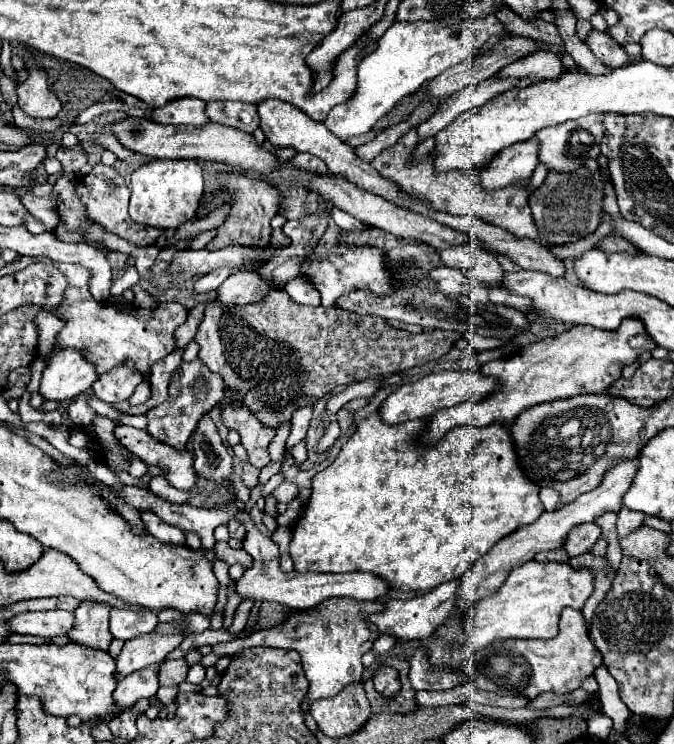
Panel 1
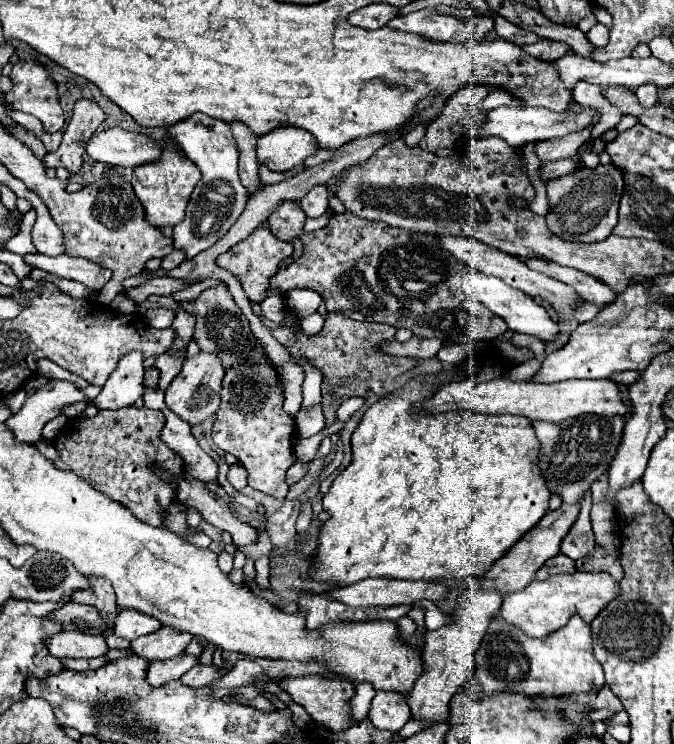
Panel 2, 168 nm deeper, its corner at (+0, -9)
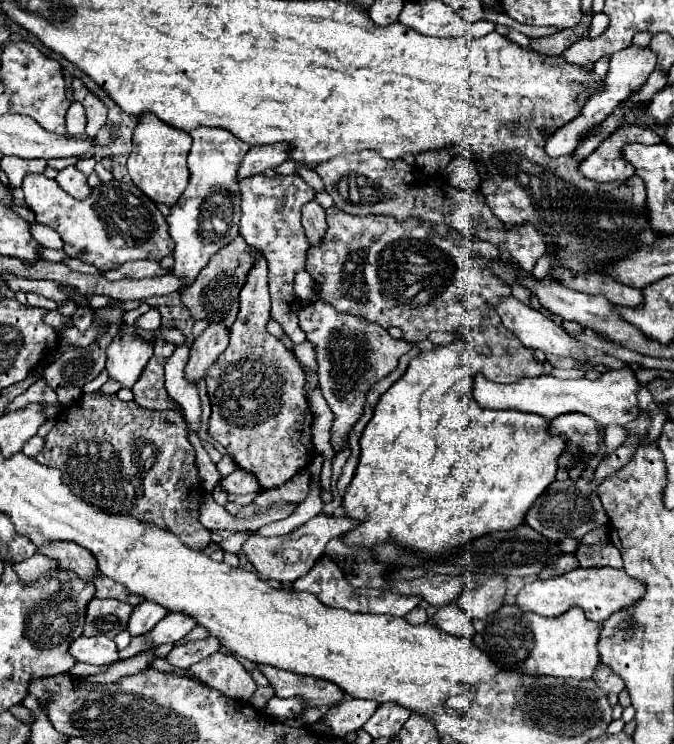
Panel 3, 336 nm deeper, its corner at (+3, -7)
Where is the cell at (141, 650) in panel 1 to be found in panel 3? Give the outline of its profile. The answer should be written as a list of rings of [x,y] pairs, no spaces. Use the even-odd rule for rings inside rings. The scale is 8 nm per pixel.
[[[166,614],[166,618],[162,618],[148,634],[144,634],[144,638],[150,644],[176,644],[180,638],[184,638],[192,628],[196,626],[196,622],[186,616],[186,614]]]

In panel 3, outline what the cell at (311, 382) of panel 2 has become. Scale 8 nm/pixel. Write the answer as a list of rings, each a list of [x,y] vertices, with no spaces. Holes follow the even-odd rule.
[[[256,174],[240,182],[240,192],[242,192],[240,236],[250,246],[258,248],[268,262],[268,284],[272,298],[270,316],[290,336],[292,344],[300,344],[302,340],[306,340],[306,334],[298,326],[300,306],[292,292],[292,286],[294,286],[294,274],[304,268],[308,250],[308,238],[300,224],[300,210],[306,202],[314,198],[314,190],[298,174],[282,178],[266,178],[264,174]]]

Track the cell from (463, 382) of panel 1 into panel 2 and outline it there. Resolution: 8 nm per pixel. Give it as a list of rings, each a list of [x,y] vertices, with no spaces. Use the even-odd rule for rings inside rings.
[[[507,378],[473,384],[471,380],[445,384],[429,402],[421,404],[429,412],[449,412],[449,410],[475,410],[479,414],[519,414],[529,420],[561,422],[565,418],[575,418],[581,414],[599,416],[625,416],[629,406],[621,398],[619,384],[613,380],[567,380],[555,384],[537,382],[513,382]]]

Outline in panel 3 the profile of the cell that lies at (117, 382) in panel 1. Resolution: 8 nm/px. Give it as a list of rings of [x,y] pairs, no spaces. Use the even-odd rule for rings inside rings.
[[[120,332],[108,346],[106,356],[106,372],[110,380],[120,382],[124,388],[132,388],[152,356],[152,346],[134,338],[130,332]]]

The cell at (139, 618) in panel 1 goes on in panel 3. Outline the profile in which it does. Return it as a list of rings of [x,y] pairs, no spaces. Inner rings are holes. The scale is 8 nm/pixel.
[[[144,600],[138,606],[134,606],[126,630],[130,632],[130,636],[142,636],[148,630],[152,630],[164,616],[166,616],[166,610],[162,606],[158,606],[156,602],[150,604]]]

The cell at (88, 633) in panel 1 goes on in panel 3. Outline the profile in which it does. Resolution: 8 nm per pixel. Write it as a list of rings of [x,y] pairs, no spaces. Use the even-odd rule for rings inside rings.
[[[54,542],[50,546],[38,548],[38,552],[46,554],[48,558],[58,558],[68,570],[76,572],[84,582],[92,582],[98,576],[96,558],[82,546],[68,542]]]

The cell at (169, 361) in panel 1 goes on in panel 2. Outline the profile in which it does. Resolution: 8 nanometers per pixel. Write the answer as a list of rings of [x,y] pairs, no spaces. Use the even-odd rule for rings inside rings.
[[[121,408],[101,410],[95,418],[73,418],[67,430],[55,438],[59,458],[53,462],[59,470],[75,472],[93,488],[127,506],[139,520],[151,526],[165,526],[163,512],[169,504],[177,502],[175,484],[159,478],[155,466],[177,478],[183,472],[183,458],[165,446],[159,438],[165,426],[165,416],[151,408]]]

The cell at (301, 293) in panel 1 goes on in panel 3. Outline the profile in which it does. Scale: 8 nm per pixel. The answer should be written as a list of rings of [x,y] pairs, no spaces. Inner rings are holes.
[[[306,270],[296,272],[296,276],[294,276],[294,294],[296,294],[296,298],[300,302],[310,302],[314,292],[316,292],[316,286],[314,286],[314,280],[310,278],[310,274]]]

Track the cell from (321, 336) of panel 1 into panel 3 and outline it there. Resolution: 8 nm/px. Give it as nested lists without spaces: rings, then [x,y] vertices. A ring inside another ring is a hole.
[[[242,236],[232,240],[228,246],[224,246],[210,258],[208,266],[202,268],[198,278],[180,292],[182,304],[188,308],[194,322],[196,320],[206,320],[208,324],[222,322],[226,330],[232,328],[232,322],[236,320],[238,314],[238,294],[246,282],[246,272],[250,270],[252,260],[254,258],[250,256],[250,248]]]

